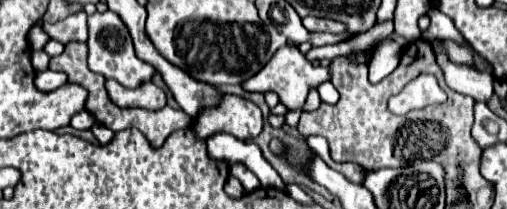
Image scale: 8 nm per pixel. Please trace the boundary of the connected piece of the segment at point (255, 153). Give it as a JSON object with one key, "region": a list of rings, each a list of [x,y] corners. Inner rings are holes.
{"region":[[[214,133],[206,139],[208,153],[212,159],[222,159],[228,163],[246,165],[262,183],[262,187],[286,189],[280,175],[270,167],[270,163],[262,157],[262,151],[248,141],[241,141],[228,133]]]}

